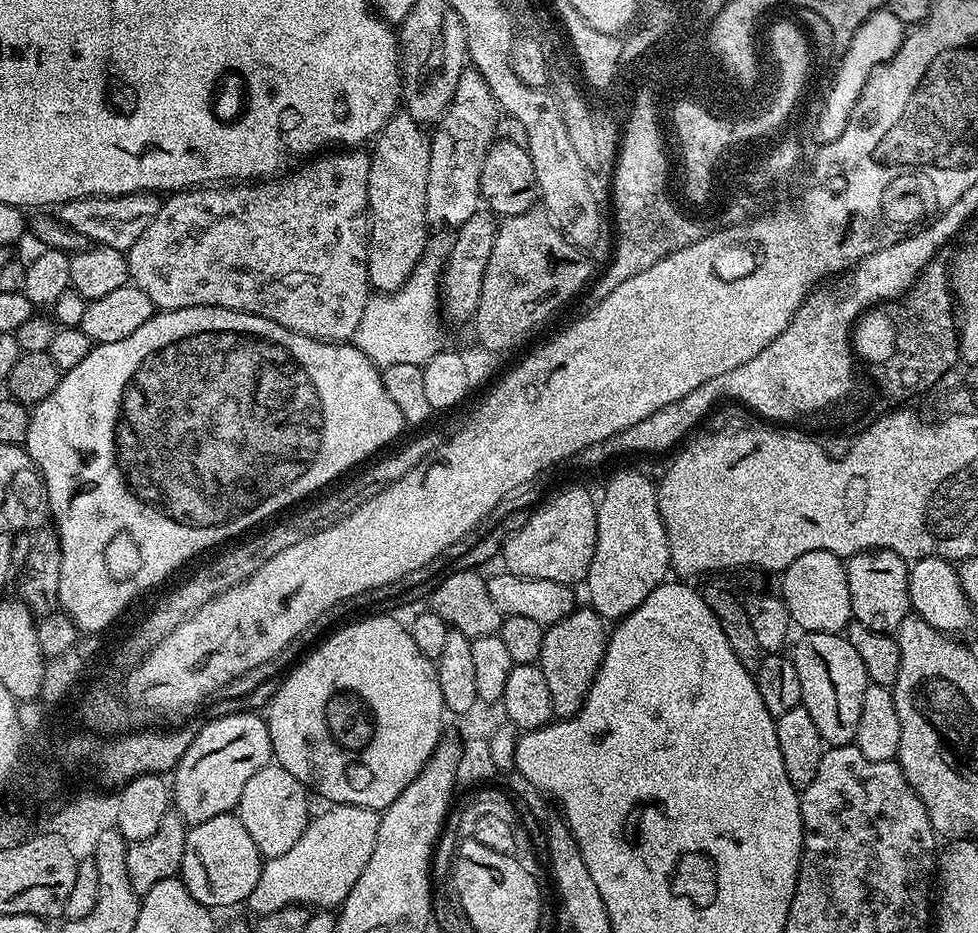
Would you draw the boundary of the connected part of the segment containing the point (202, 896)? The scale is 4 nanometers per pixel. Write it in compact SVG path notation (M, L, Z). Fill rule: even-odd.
M227 812L218 814L218 818L210 818L210 822L189 827L178 876L202 906L217 910L243 905L254 886L258 886L261 867L262 857L258 846L254 846L254 838L250 838L246 826L242 826L239 815Z

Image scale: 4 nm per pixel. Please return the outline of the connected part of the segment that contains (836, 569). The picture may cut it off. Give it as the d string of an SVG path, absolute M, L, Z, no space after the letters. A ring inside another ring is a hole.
M810 550L810 554L802 554L802 558L794 558L790 566L784 569L779 577L778 595L788 608L793 625L804 632L835 632L843 633L853 619L850 606L850 586L845 561L826 550Z

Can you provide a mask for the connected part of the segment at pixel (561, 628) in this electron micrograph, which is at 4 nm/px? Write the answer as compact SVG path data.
M590 606L577 607L566 618L544 629L542 654L539 658L542 674L546 674L546 686L550 690L552 714L556 718L567 718L584 705L586 694L594 682L608 645L609 633L604 632L606 621Z

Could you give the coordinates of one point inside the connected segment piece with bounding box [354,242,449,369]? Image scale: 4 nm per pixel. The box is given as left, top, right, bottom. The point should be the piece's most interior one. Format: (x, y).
(401, 326)

